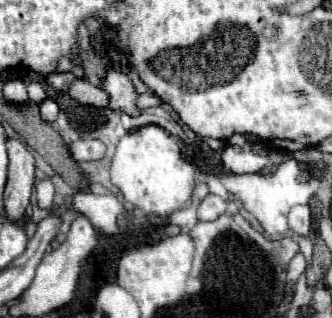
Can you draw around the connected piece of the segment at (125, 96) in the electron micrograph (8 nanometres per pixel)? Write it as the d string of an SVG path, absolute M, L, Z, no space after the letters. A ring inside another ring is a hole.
M107 66L107 74L105 74L105 78L103 78L101 88L103 88L103 90L107 92L107 96L109 96L107 110L111 110L111 112L121 112L121 114L127 114L127 116L139 116L139 114L145 112L145 110L137 108L139 92L135 90L131 78L129 78L123 70Z

